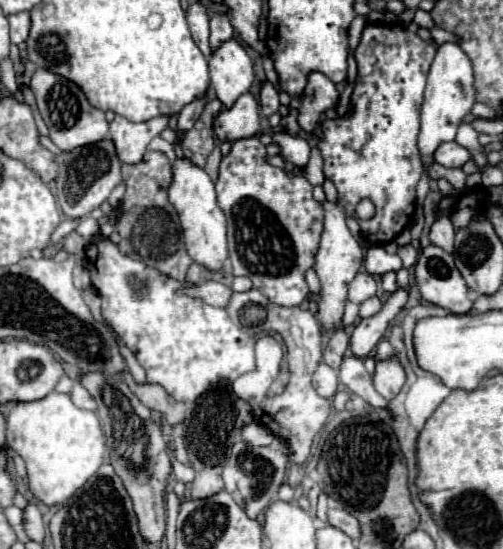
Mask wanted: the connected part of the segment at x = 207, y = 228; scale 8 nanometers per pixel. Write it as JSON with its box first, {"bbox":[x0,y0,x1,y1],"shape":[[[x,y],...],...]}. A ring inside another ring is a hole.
{"bbox":[169,160,227,272],"shape":[[[175,160],[173,164],[173,184],[169,188],[169,202],[179,214],[179,222],[185,236],[185,248],[193,262],[203,266],[209,272],[219,272],[227,260],[227,240],[225,240],[225,214],[217,206],[215,186],[207,172],[199,166],[193,166],[189,160]]]}

